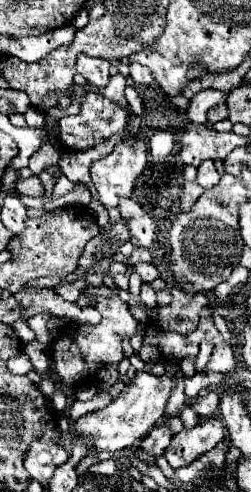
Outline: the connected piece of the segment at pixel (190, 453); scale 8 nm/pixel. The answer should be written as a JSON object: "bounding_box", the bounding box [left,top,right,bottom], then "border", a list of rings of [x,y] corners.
{"bounding_box":[164,417,226,469],"border":[[[204,417],[196,427],[174,435],[164,457],[174,469],[184,467],[192,463],[196,457],[200,457],[202,453],[216,447],[220,441],[224,441],[224,437],[226,437],[226,427],[222,419]]]}

